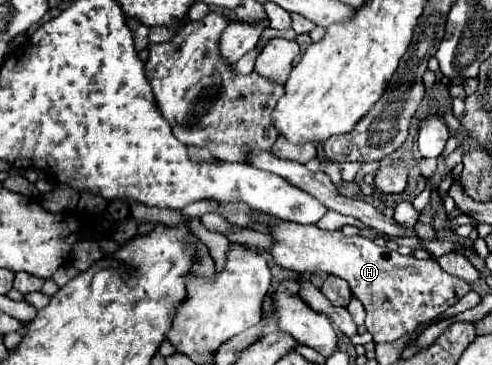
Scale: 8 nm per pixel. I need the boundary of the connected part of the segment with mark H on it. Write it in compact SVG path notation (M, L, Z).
M292 222L268 224L268 230L274 244L266 252L278 266L300 274L334 274L348 282L352 296L356 296L366 310L366 330L376 344L394 342L414 332L420 324L446 312L470 290L468 282L444 272L434 258L418 260L414 256L400 256L386 246L376 246L364 236L344 236L340 230L326 232L314 224L302 226Z

